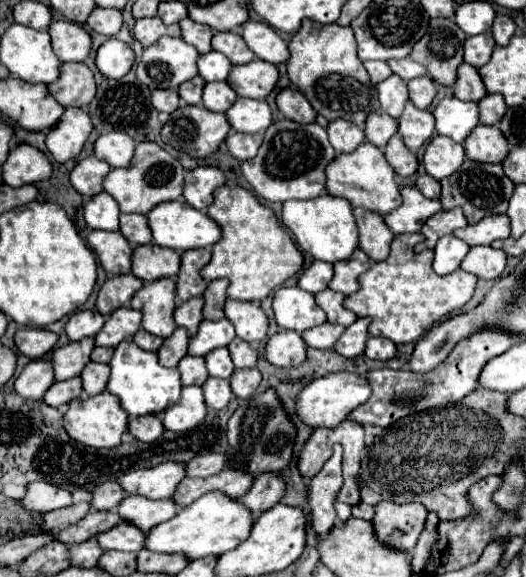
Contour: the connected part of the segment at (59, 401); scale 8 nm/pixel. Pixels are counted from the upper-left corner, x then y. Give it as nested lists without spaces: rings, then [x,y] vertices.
[[[75,377],[75,379],[67,379],[67,381],[61,381],[61,383],[53,383],[51,389],[45,393],[45,403],[51,405],[51,407],[61,407],[61,405],[67,405],[71,403],[73,399],[77,399],[83,391],[83,385],[81,385],[81,379]]]

